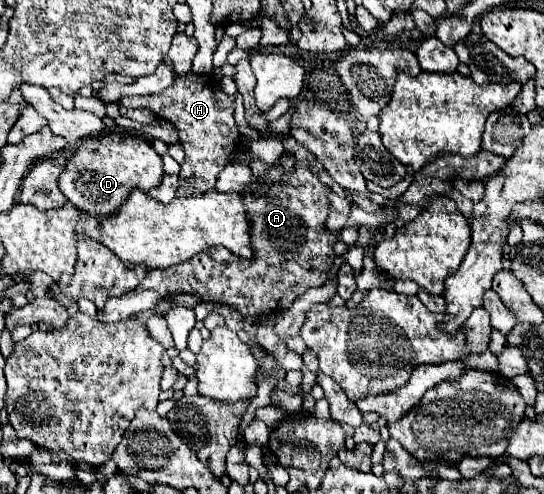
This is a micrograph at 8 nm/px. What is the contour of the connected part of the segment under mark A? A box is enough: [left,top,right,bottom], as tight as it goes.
[95,157,337,323]

